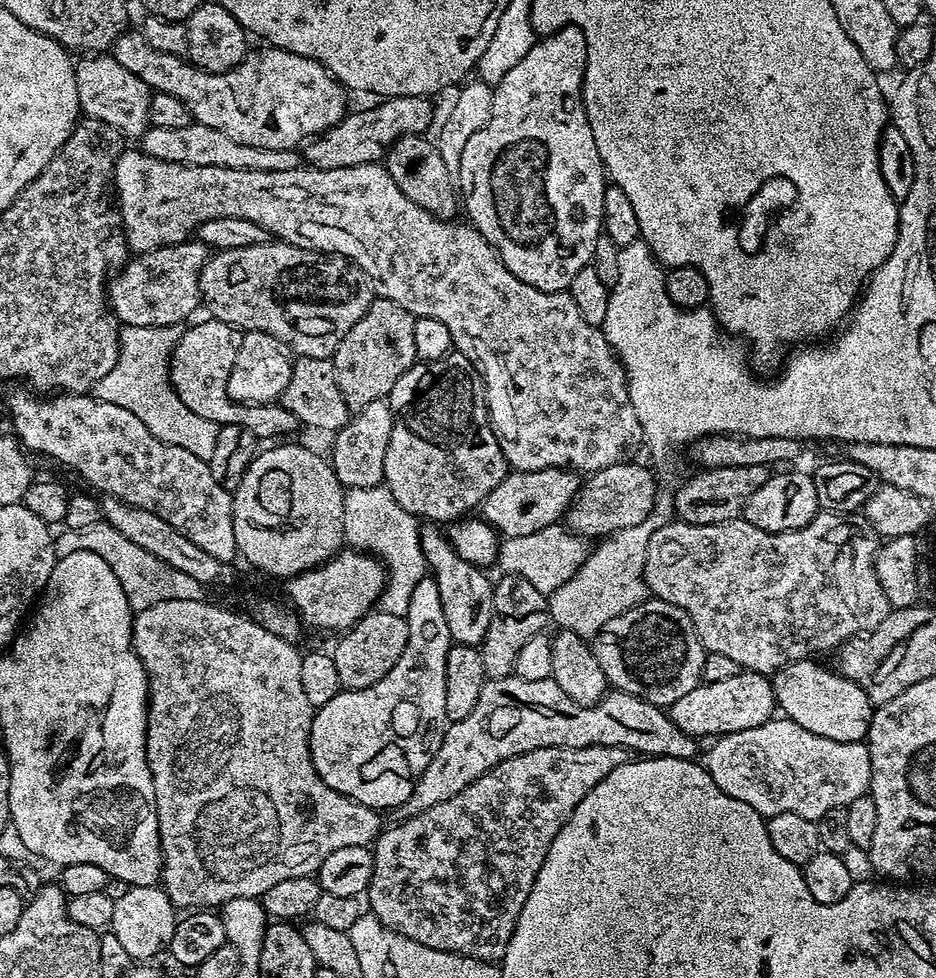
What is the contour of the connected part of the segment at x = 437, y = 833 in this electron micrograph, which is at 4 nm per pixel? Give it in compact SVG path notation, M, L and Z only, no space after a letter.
M590 746L589 748L543 748L532 750L522 756L515 756L510 760L504 760L497 764L482 778L478 778L466 790L462 790L454 798L434 806L428 812L422 812L419 816L405 819L401 828L388 827L381 831L374 845L374 874L366 893L367 907L371 915L376 916L394 931L402 933L406 938L414 942L422 942L422 946L430 946L434 950L453 952L459 956L469 956L475 960L489 962L503 961L506 954L506 946L510 946L510 938L514 934L514 926L518 926L518 914L522 914L522 906L526 906L526 898L530 898L530 890L538 878L538 870L546 862L546 854L558 838L562 826L566 826L568 819L574 814L578 802L598 786L611 772L618 770L618 766L628 763L630 753L627 748L615 748L614 746Z

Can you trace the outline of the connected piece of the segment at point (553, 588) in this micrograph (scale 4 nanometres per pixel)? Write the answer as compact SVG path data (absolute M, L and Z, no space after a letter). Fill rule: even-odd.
M562 526L530 535L511 536L501 543L496 566L506 573L506 576L526 580L540 593L550 596L572 580L584 567L590 555L585 544L587 543L581 537L568 532Z

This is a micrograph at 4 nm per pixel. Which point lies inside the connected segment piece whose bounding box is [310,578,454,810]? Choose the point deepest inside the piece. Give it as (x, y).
(372, 745)

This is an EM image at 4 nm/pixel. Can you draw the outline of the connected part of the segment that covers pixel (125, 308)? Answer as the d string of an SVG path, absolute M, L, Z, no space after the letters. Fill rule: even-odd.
M199 242L171 244L169 248L156 248L153 252L141 252L133 255L132 261L111 277L108 285L110 311L121 325L130 328L170 328L185 323L184 319L197 307L201 307L200 271L208 261L210 249Z

